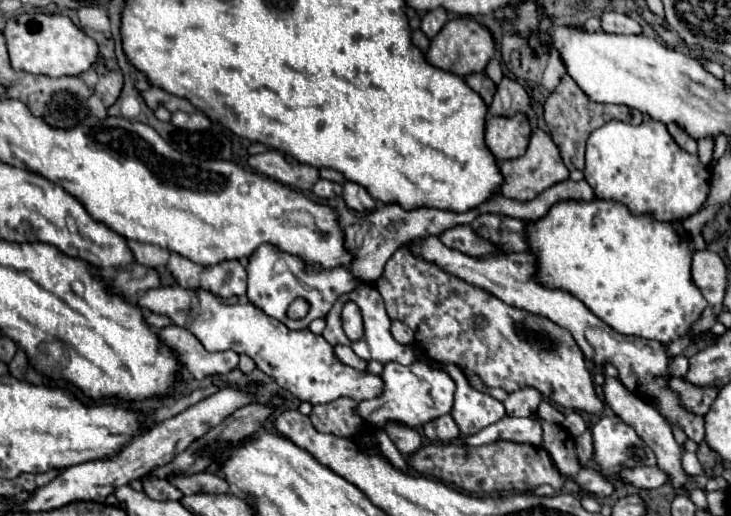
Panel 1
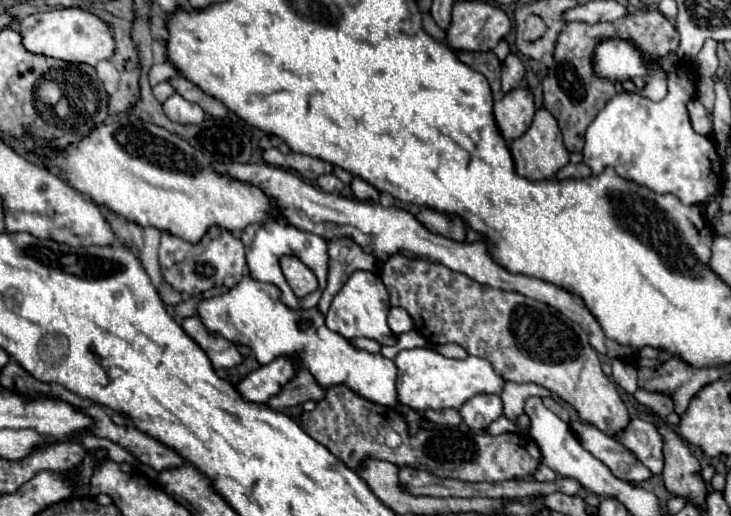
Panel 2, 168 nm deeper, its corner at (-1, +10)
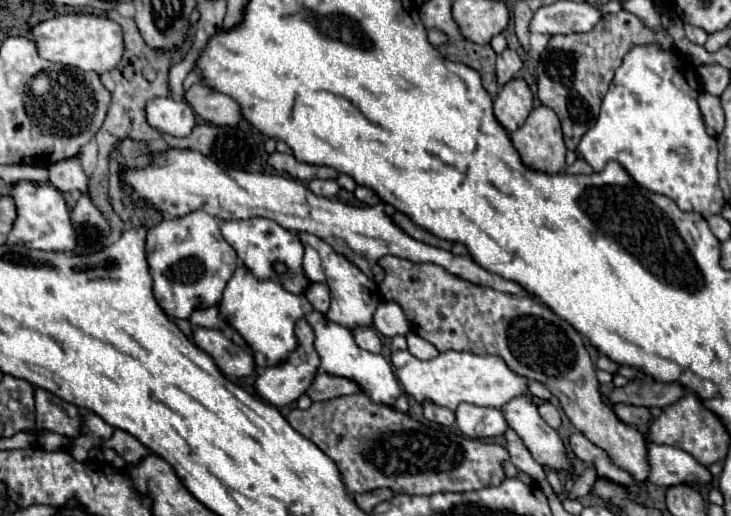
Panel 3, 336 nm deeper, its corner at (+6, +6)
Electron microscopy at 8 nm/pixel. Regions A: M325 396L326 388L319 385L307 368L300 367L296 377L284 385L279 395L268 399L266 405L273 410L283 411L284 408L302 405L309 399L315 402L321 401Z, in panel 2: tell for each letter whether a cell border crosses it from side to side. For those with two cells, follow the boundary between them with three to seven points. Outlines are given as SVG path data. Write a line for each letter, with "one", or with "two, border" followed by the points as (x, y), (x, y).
A: one

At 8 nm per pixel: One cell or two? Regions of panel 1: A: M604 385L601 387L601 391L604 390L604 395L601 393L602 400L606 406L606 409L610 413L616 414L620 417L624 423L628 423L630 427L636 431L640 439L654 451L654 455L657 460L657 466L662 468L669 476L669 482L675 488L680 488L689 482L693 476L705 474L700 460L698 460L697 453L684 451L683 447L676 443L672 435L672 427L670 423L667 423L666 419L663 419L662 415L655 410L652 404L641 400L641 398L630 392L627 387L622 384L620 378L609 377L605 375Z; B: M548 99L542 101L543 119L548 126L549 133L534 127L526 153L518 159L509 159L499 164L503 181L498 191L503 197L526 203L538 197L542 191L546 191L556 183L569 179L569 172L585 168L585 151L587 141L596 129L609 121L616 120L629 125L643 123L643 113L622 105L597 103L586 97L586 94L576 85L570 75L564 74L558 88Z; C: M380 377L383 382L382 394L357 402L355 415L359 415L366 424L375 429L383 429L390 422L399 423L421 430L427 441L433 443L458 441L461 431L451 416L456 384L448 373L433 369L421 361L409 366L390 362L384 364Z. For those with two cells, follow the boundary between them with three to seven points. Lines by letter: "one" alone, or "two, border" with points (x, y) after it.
A: two, border (683, 450), (680, 455), (680, 464), (688, 478)
B: two, border (549, 133), (563, 164), (569, 171)
C: two, border (450, 414), (446, 413), (430, 419), (421, 430)

